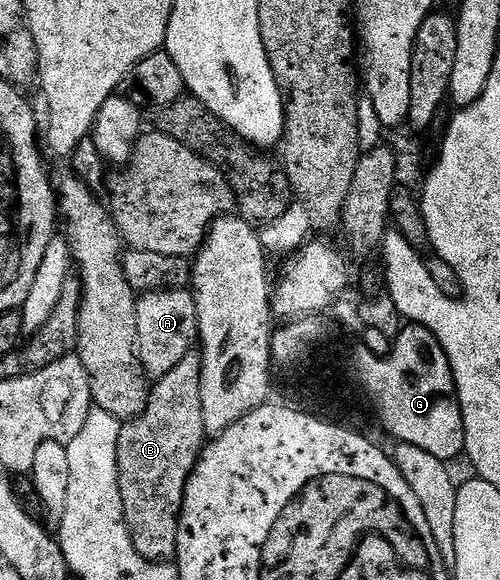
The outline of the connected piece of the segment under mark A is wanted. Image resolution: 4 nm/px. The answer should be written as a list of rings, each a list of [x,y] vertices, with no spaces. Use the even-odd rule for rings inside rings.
[[[164,288],[161,292],[145,292],[136,301],[138,310],[138,338],[136,351],[140,364],[149,377],[159,378],[170,374],[182,358],[197,347],[200,327],[196,313],[196,298],[182,288]]]

